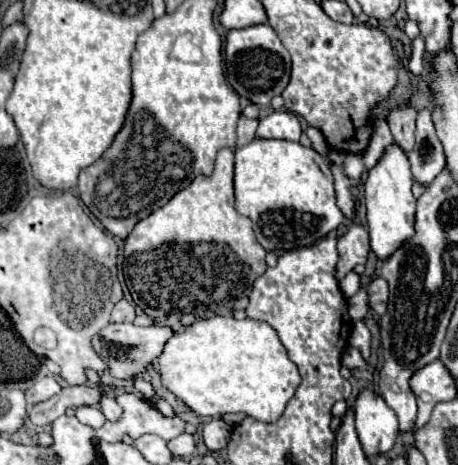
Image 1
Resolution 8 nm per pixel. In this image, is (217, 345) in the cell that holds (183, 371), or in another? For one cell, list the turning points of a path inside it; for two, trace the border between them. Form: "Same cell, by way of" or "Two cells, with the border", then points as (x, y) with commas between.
Same cell, by way of (196, 353)

